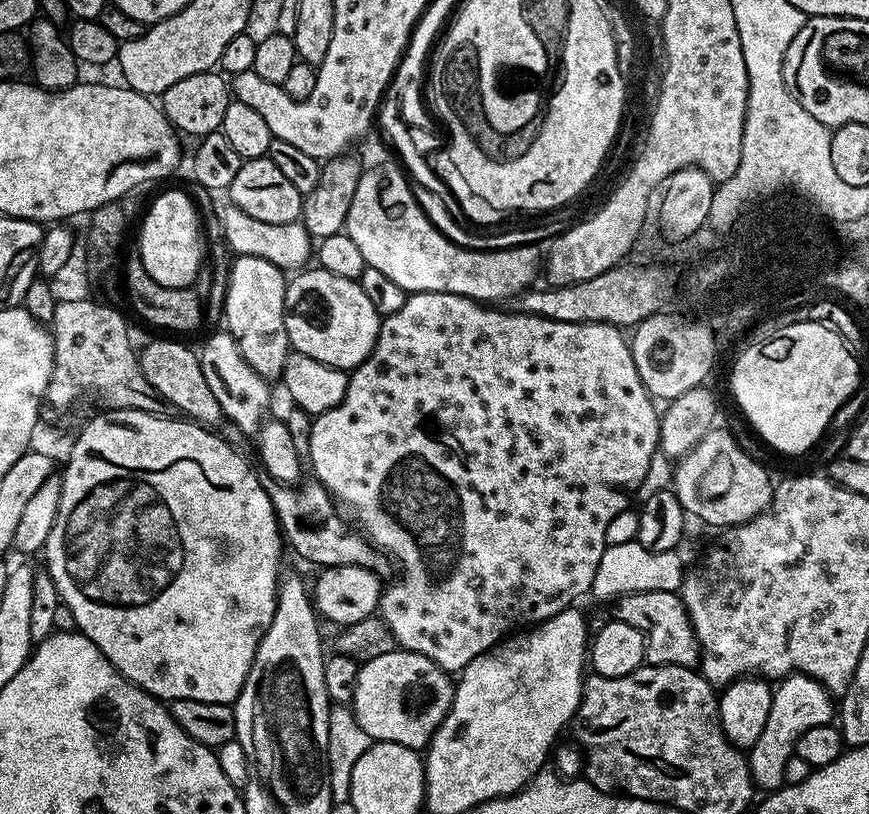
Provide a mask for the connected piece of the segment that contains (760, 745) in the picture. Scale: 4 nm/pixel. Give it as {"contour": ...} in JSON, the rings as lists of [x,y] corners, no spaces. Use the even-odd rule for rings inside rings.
{"contour":[[[793,674],[783,677],[772,693],[766,727],[758,737],[758,742],[754,742],[754,746],[747,753],[753,785],[757,789],[764,788],[765,793],[784,787],[786,762],[795,753],[798,738],[802,738],[802,734],[806,734],[810,726],[831,724],[833,720],[834,697],[827,688],[820,685],[813,676]]]}

